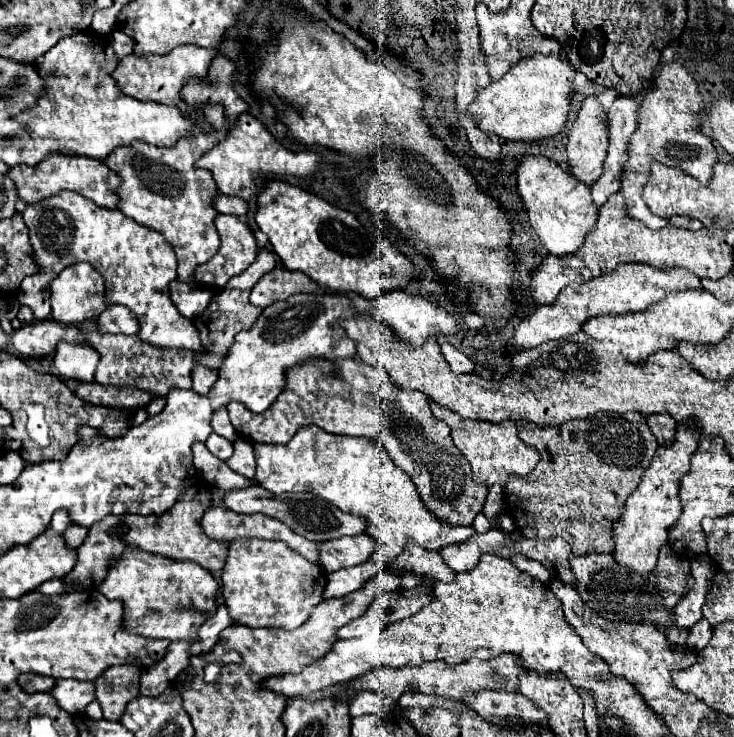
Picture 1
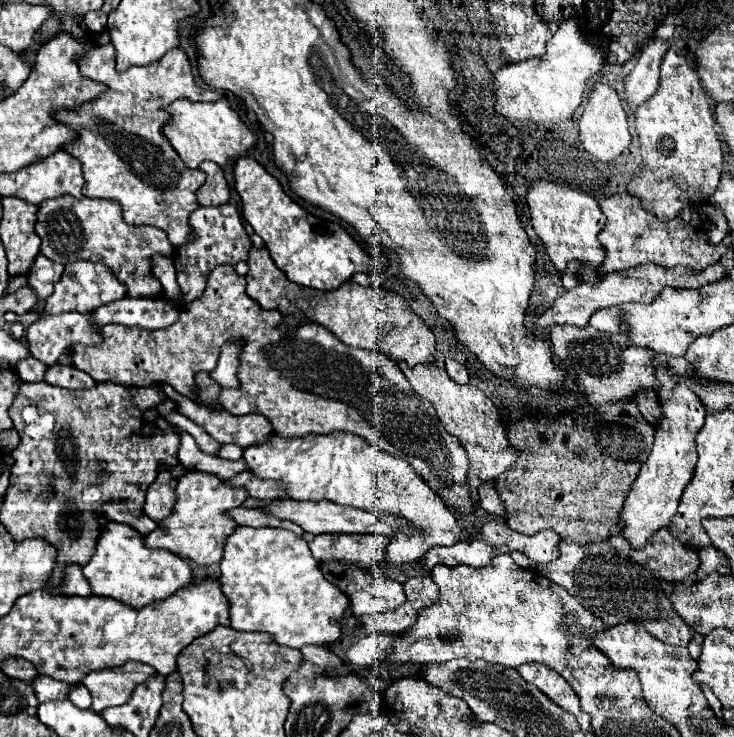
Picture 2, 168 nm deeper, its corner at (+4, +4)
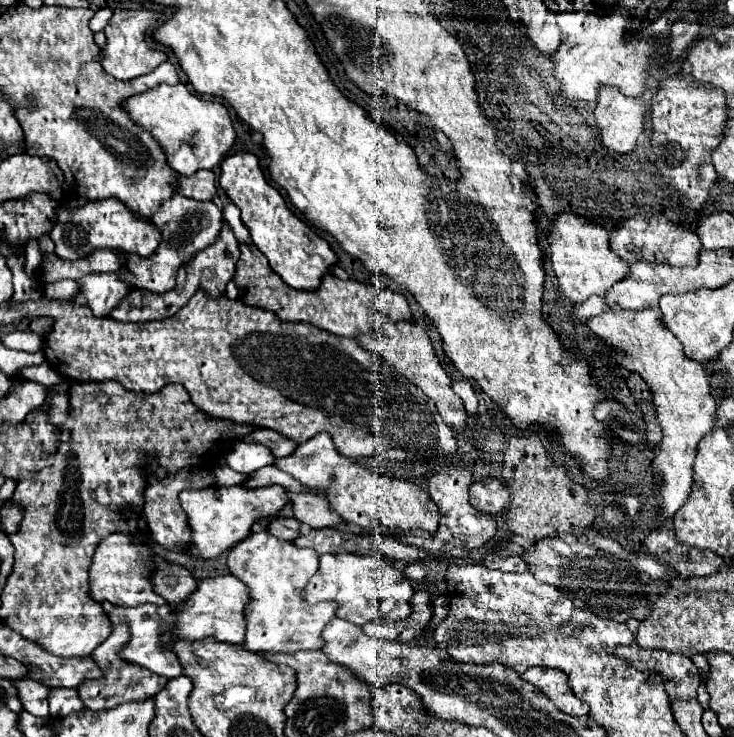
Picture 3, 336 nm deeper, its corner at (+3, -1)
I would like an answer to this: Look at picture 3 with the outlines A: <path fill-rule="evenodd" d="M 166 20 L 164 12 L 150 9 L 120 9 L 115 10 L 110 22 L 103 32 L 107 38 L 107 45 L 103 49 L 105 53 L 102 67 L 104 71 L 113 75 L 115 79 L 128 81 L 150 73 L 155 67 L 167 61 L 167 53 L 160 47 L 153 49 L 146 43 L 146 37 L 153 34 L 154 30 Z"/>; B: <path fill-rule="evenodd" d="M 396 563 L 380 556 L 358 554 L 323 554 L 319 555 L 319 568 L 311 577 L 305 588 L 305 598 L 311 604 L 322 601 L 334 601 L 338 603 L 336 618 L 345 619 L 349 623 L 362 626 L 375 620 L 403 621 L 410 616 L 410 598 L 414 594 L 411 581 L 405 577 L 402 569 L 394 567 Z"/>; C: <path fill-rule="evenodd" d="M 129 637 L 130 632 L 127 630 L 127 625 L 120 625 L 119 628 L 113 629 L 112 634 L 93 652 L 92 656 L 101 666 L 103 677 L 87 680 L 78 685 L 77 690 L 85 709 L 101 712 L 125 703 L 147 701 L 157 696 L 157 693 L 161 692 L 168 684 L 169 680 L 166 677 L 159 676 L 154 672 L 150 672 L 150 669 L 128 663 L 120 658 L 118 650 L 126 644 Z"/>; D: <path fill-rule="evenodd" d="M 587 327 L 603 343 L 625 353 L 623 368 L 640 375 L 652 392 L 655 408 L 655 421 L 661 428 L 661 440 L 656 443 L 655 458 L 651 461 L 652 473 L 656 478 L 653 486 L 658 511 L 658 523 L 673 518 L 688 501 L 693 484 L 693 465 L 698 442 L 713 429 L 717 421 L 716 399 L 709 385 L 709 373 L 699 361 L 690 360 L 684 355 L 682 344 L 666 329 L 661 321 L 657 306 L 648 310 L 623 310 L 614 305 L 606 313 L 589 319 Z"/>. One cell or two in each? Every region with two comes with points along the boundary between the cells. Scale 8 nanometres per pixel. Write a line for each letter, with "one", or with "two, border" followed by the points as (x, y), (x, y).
A: one
B: one
C: one
D: one

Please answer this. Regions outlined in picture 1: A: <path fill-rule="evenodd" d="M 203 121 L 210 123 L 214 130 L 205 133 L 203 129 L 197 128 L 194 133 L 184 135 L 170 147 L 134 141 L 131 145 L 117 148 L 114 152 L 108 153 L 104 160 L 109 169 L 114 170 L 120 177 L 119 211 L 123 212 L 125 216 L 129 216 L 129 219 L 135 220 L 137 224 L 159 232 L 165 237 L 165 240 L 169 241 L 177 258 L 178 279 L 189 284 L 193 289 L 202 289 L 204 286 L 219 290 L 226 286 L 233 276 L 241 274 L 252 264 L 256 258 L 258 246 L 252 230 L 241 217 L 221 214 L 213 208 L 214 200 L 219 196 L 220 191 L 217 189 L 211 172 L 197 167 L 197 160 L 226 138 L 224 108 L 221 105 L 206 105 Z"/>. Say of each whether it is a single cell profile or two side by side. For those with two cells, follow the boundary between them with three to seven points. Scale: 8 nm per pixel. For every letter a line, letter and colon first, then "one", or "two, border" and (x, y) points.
A: two, border (220, 213), (213, 220), (219, 247), (195, 271), (202, 286)

